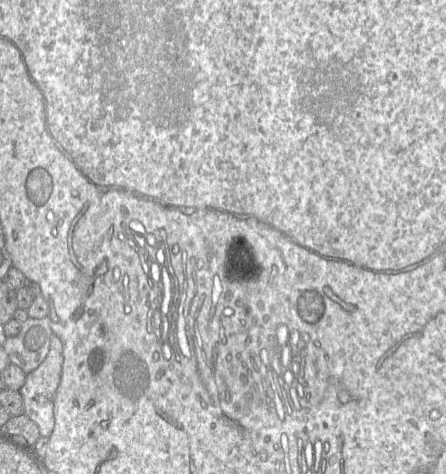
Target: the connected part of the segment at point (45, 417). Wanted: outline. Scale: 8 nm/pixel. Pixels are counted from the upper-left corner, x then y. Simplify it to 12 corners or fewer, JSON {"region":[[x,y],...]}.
{"region":[[52,335],[44,361],[19,390],[24,415],[40,436],[54,428],[63,344]]}

